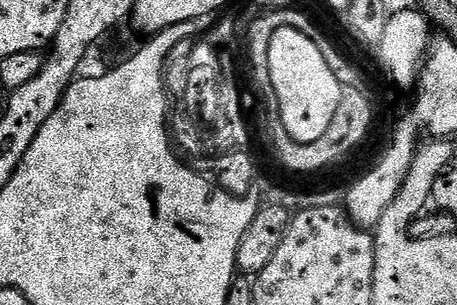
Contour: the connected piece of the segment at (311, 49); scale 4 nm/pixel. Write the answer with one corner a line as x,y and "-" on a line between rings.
278,29
270,41
270,82
277,95
281,120
290,137
300,143
315,142
322,138
334,114
338,111
342,85
330,70
330,62
322,58
322,50
302,30

